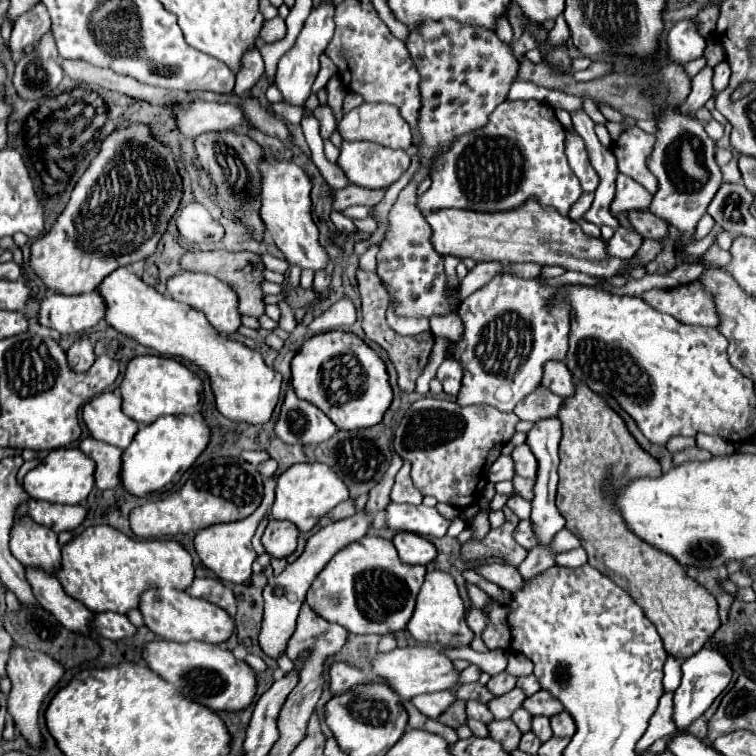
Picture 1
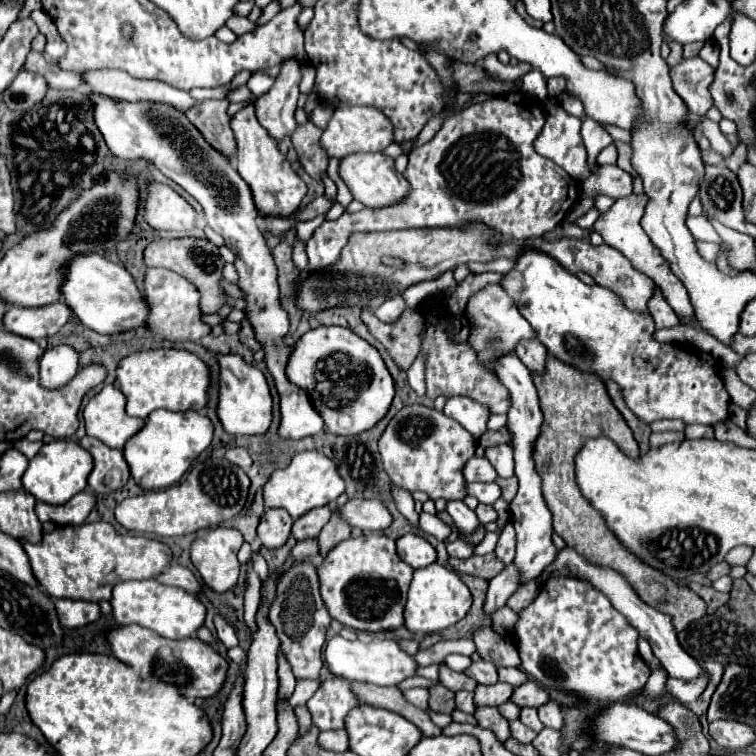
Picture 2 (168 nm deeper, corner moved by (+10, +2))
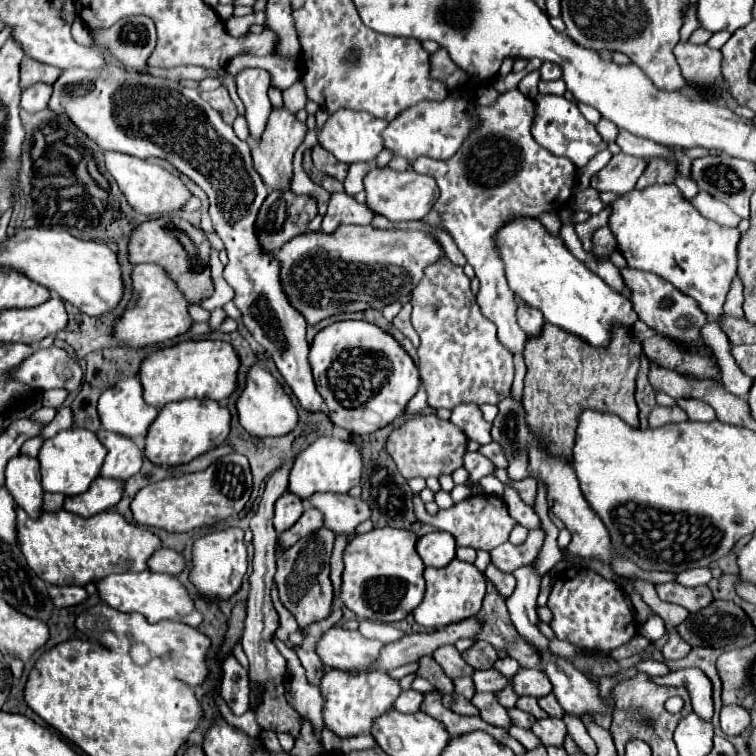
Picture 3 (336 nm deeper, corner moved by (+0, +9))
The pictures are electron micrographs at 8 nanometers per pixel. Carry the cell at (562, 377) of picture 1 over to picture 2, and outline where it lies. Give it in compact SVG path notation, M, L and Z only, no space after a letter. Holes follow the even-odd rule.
M530 338L516 344L516 356L528 366L530 372L540 372L544 370L548 350L544 350L544 344L538 338Z

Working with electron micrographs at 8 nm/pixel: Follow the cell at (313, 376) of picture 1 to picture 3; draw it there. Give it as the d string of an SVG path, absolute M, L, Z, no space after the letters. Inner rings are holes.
M338 321L324 327L320 333L316 333L314 341L310 343L308 359L318 393L322 395L330 411L332 423L350 433L366 435L392 423L420 387L418 367L414 365L410 355L398 345L398 341L392 335L368 321Z

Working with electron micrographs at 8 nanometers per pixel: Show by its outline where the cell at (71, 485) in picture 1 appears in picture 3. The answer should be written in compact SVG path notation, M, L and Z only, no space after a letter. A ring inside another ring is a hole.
M66 429L60 431L56 437L46 439L38 461L42 473L42 489L48 493L62 493L62 495L80 495L84 493L90 483L100 475L100 467L106 457L106 447L98 441L98 437L88 429Z

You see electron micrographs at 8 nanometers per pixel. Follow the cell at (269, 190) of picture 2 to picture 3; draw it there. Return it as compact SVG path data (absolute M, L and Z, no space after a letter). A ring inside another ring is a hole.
M246 69L236 77L238 95L246 107L246 121L250 127L250 139L260 141L260 135L266 127L266 121L272 113L272 103L268 99L270 75L262 69Z

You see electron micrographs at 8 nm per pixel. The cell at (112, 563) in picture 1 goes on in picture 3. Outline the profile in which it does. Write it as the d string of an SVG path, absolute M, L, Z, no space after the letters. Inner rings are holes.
M16 509L18 513L18 541L20 549L30 565L30 569L40 575L42 581L48 585L88 585L96 583L112 573L122 573L122 571L146 571L148 569L148 559L162 547L162 541L158 535L154 535L148 529L142 529L138 525L128 523L118 511L102 511L94 517L78 517L76 513L68 511L58 511L58 513L42 513L40 519L30 519L26 511Z

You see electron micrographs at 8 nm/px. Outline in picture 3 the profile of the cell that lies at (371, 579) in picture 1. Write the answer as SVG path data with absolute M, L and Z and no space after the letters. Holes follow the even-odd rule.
M392 527L356 535L344 549L344 571L340 585L342 603L362 619L380 623L396 623L406 619L406 615L410 615L424 597L424 563L414 549L416 539L418 537L412 531ZM370 583L380 583L384 593L380 597L372 597L368 591Z

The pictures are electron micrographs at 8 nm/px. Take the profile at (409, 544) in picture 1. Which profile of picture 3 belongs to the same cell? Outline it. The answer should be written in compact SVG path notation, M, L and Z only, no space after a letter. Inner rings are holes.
M432 531L432 533L426 533L418 539L416 551L424 559L424 565L444 567L456 555L456 541L450 533Z

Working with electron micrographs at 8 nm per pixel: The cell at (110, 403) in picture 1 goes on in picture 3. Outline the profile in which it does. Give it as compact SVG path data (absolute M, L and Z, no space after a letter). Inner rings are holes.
M126 377L100 395L98 415L104 429L136 439L146 435L158 409L144 403L138 377Z

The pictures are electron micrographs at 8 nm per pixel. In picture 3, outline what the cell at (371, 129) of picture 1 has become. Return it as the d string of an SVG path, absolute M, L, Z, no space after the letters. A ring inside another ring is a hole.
M338 109L336 113L332 113L328 117L326 125L318 133L318 143L326 151L330 151L336 159L340 159L342 163L348 163L348 165L350 163L358 163L358 161L372 161L384 149L382 131L386 127L388 127L388 121L386 119L376 119L376 117L368 115L366 111Z

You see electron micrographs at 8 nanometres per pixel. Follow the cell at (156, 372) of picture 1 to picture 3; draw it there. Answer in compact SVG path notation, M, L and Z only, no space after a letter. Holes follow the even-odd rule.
M180 341L172 347L156 349L142 359L138 379L144 387L144 401L156 409L162 409L170 401L182 399L212 399L224 401L236 389L238 355L226 341Z

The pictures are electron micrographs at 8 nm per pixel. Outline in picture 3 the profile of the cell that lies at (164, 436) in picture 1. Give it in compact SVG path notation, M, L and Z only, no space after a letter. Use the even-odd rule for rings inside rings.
M188 399L168 403L160 409L158 417L148 429L144 457L158 467L184 465L202 455L208 449L214 449L224 443L230 433L230 411L212 399Z

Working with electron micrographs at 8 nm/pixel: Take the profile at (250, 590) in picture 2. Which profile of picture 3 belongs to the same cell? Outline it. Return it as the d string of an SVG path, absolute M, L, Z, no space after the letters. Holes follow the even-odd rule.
M275 635L273 637L278 651L284 655L286 659L286 699L288 703L300 713L300 715L308 715L308 719L318 727L316 735L320 737L320 731L324 727L322 723L322 695L318 687L308 685L306 675L304 675L304 667L300 665L298 655L286 647L286 643L280 641Z

